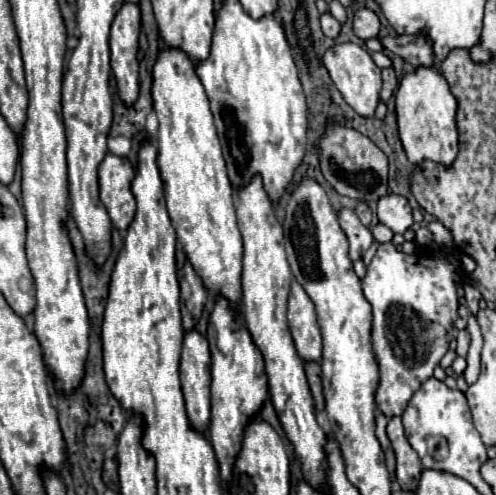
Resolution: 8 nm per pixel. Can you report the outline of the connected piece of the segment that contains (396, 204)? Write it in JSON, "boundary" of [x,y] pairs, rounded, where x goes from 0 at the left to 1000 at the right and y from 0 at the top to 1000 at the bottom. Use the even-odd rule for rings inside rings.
{"boundary":[[[774,394],[762,406],[762,442],[770,455],[786,459],[794,471],[815,471],[835,451],[831,418],[815,394]]]}

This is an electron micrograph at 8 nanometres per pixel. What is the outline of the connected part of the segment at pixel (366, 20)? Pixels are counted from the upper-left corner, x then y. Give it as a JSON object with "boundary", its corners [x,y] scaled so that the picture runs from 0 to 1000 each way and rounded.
{"boundary":[[[738,14],[722,18],[718,30],[714,30],[714,67],[726,79],[742,83],[742,79],[758,75],[762,63],[766,63],[766,38],[762,38],[762,30],[750,18],[738,18]]]}

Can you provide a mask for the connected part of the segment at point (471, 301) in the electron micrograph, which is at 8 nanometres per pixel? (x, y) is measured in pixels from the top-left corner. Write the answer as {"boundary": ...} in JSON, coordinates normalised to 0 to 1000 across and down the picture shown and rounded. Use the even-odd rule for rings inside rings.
{"boundary":[[[935,572],[935,600],[940,600],[940,616],[944,616],[944,624],[948,624],[948,632],[952,636],[960,636],[964,632],[964,608],[968,608],[968,588],[956,580],[956,576],[948,576],[948,572]]]}

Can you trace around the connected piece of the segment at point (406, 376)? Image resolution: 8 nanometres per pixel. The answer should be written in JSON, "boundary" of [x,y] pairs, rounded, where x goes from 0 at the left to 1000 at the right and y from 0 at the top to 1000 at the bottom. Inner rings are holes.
{"boundary":[[[766,491],[742,552],[730,564],[734,600],[750,616],[750,697],[766,737],[766,778],[758,790],[762,826],[786,846],[810,838],[827,802],[843,782],[871,762],[875,741],[903,709],[903,669],[923,640],[923,576],[940,564],[919,527],[907,527],[891,507],[843,503],[819,515],[794,499],[794,491]],[[883,653],[899,665],[895,681],[871,673],[871,657]]]}

